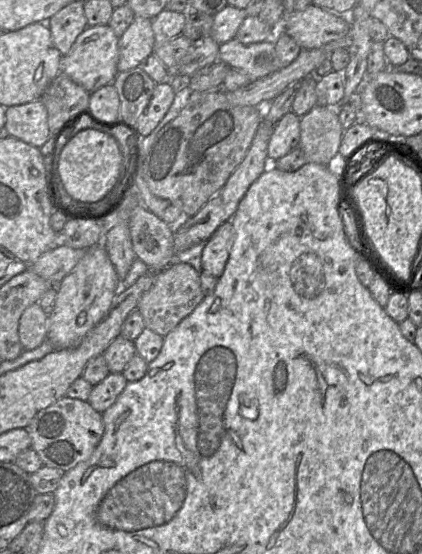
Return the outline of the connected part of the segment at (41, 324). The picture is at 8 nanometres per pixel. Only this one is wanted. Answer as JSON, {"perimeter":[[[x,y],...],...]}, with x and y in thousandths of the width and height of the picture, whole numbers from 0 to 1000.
{"perimeter":[[[92,545],[57,560],[47,574],[43,597],[55,632],[78,632],[111,614],[114,569]]]}

